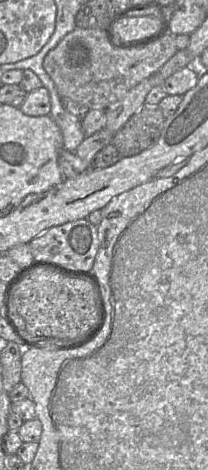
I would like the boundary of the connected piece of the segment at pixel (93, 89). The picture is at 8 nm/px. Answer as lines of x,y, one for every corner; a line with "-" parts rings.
75,28
46,54
43,68
53,80
59,97
68,98
88,109
106,111
143,80
155,75
177,52
174,37
167,31
162,38
144,47
120,49
107,28

